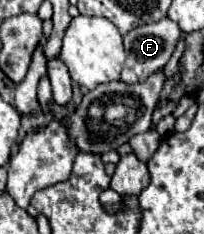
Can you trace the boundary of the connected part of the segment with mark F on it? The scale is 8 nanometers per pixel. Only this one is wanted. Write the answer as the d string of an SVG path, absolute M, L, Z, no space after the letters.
M161 19L157 23L149 23L149 25L141 25L135 27L133 31L129 31L123 37L123 45L125 45L125 53L127 53L127 61L125 67L121 71L121 81L131 85L131 83L143 83L143 79L147 79L149 75L153 75L155 71L161 71L167 61L171 59L177 43L181 37L181 29L177 23L173 23L171 19Z

